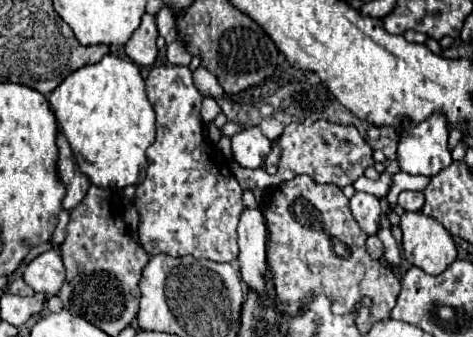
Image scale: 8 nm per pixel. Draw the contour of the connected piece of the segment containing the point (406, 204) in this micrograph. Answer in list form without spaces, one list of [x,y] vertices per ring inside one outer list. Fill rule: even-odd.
[[[401,191],[399,193],[399,205],[405,211],[421,211],[423,203],[425,203],[425,197],[421,191]]]

